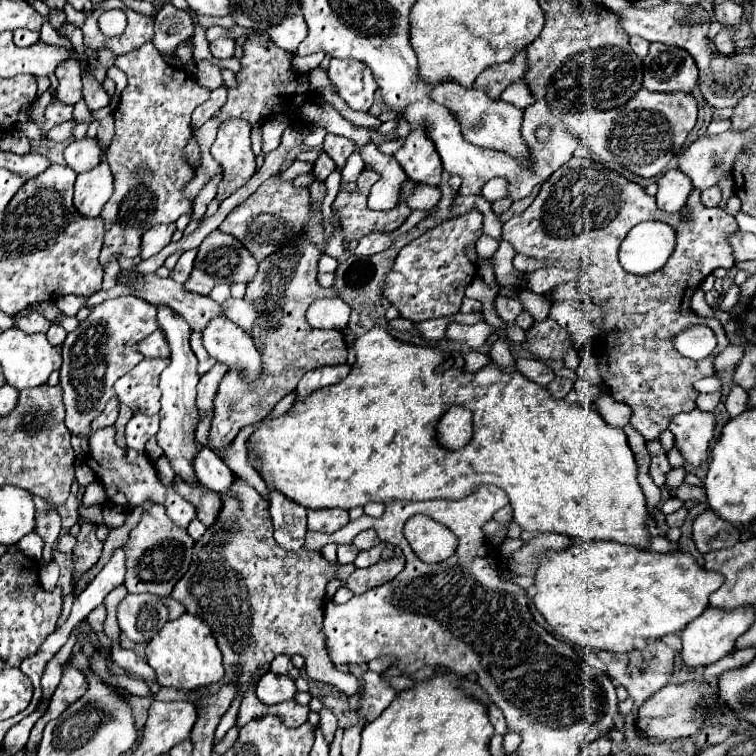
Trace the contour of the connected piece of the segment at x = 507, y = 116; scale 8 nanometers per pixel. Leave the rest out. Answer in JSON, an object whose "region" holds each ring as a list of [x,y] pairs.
{"region":[[[443,81],[443,83],[433,85],[431,99],[445,105],[447,109],[451,109],[453,117],[461,125],[463,137],[469,143],[479,145],[479,147],[489,147],[489,149],[501,149],[501,151],[513,155],[515,159],[519,159],[521,163],[523,163],[523,159],[527,159],[527,145],[519,137],[519,127],[521,127],[521,117],[523,117],[521,109],[517,109],[501,99],[491,99],[487,95],[487,91],[483,91],[483,89],[463,87],[455,81]]]}

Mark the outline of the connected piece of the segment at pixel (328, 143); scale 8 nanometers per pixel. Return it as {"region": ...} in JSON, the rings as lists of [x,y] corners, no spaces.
{"region":[[[339,135],[325,137],[325,153],[335,161],[337,167],[345,165],[345,161],[353,153],[353,149],[355,149],[355,145],[347,137],[339,137]]]}

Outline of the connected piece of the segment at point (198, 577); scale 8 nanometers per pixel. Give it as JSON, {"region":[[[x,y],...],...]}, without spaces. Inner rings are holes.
{"region":[[[235,477],[231,495],[221,495],[221,501],[223,507],[215,523],[195,541],[193,561],[171,593],[187,613],[197,615],[211,627],[225,663],[225,677],[219,683],[191,689],[189,695],[195,697],[195,703],[201,703],[201,699],[215,695],[215,691],[229,683],[237,687],[231,707],[215,729],[215,745],[235,727],[241,699],[251,683],[259,681],[257,671],[267,667],[277,655],[303,655],[313,681],[333,685],[347,695],[357,693],[361,687],[357,677],[335,669],[321,633],[327,581],[333,578],[346,581],[357,567],[353,563],[329,563],[321,551],[283,551],[273,539],[269,503],[241,477]],[[235,667],[239,669],[237,675]]]}

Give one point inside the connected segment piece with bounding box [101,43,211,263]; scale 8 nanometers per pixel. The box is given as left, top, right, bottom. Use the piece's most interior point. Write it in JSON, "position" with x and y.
{"position":[153,121]}

